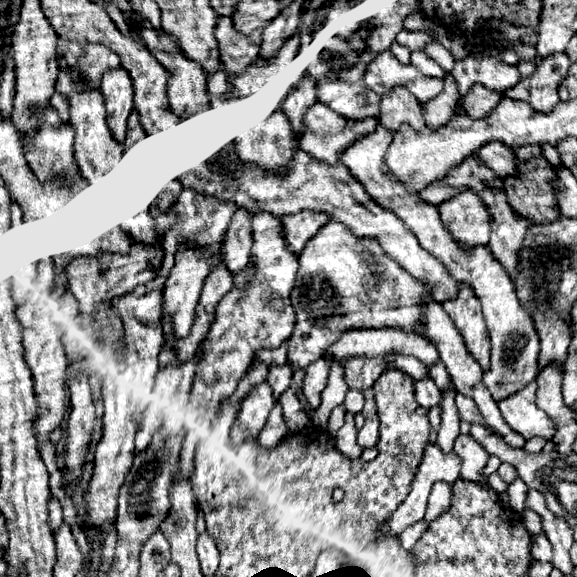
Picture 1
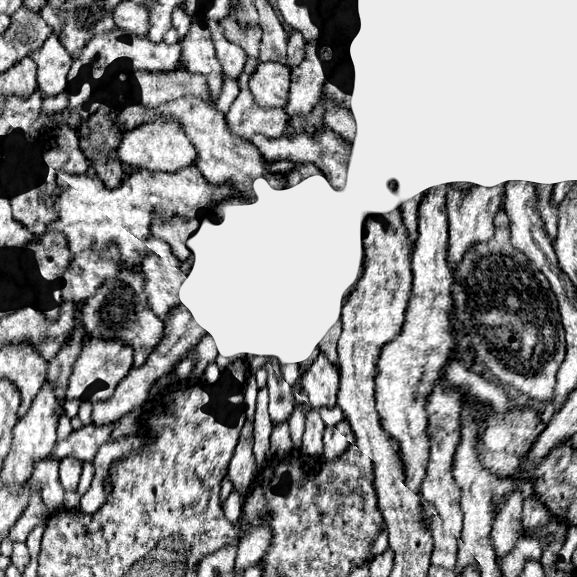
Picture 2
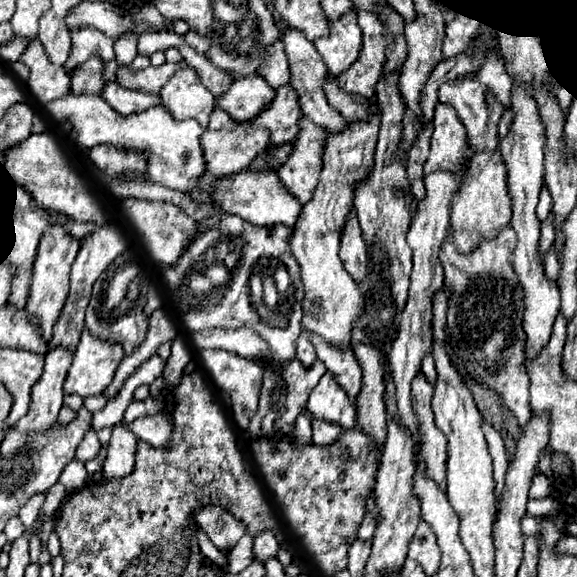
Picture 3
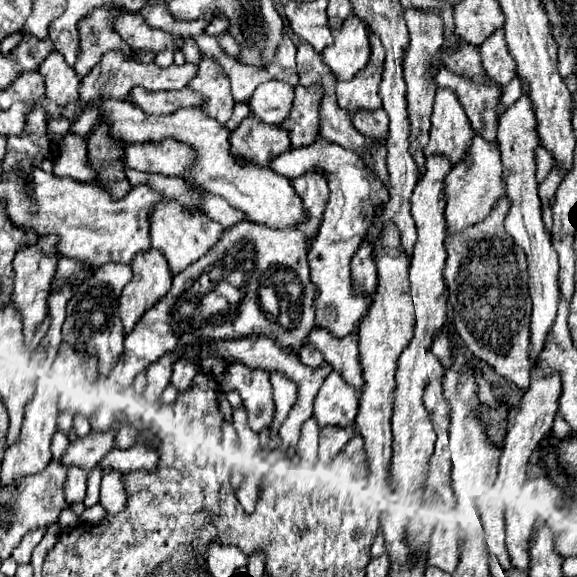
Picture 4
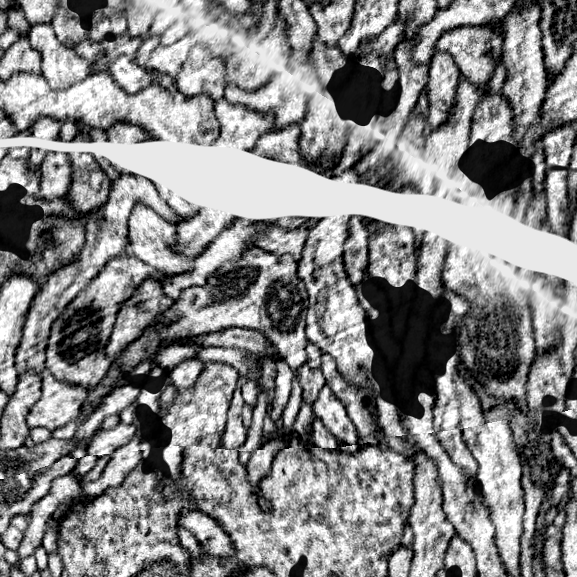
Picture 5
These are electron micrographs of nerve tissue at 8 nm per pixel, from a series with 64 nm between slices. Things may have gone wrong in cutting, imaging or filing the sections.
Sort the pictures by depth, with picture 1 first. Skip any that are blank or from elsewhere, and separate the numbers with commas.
1, 5, 3, 4, 2

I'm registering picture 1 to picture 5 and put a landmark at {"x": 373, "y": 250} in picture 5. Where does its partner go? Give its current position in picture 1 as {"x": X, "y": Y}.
{"x": 212, "y": 253}

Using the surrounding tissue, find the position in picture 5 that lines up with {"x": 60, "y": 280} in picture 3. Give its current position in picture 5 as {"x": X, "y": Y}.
{"x": 21, "y": 319}

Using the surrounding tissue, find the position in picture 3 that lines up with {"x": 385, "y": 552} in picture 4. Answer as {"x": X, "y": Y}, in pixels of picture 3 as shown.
{"x": 369, "y": 542}

